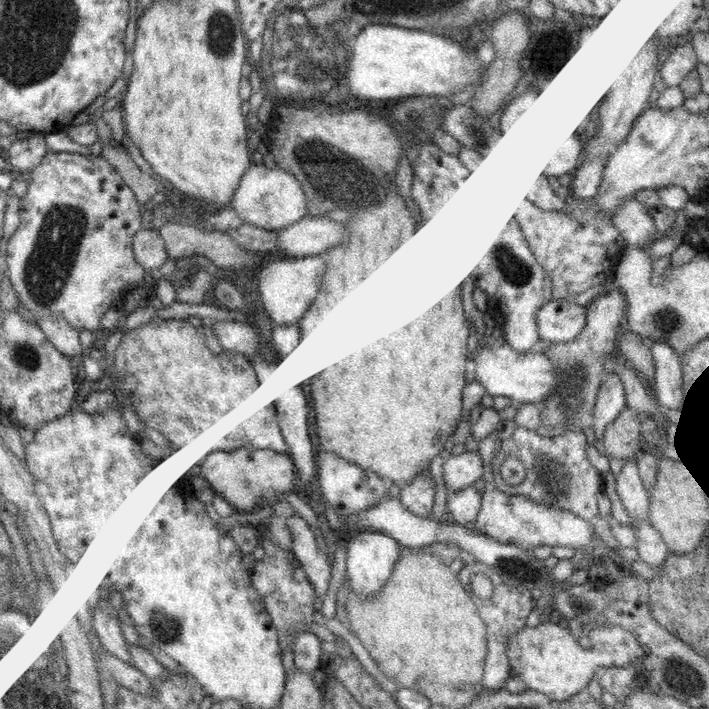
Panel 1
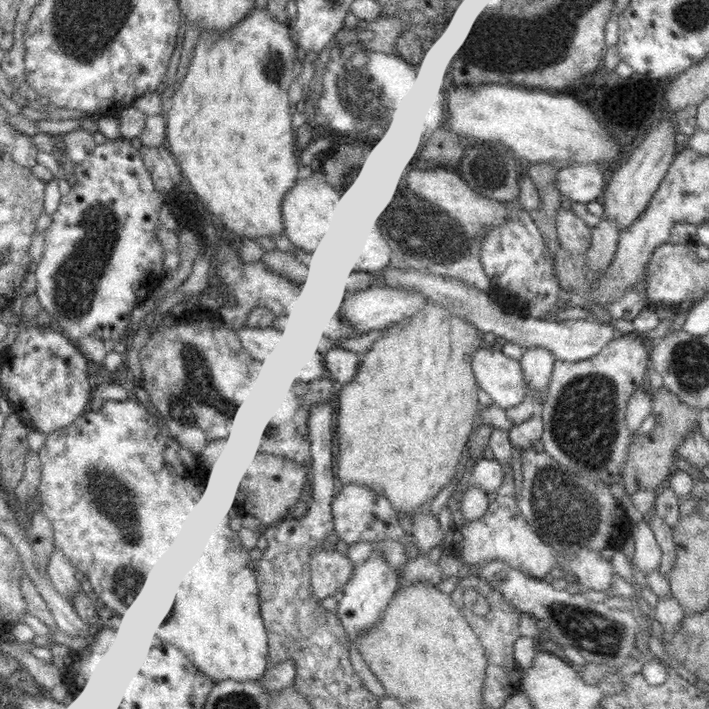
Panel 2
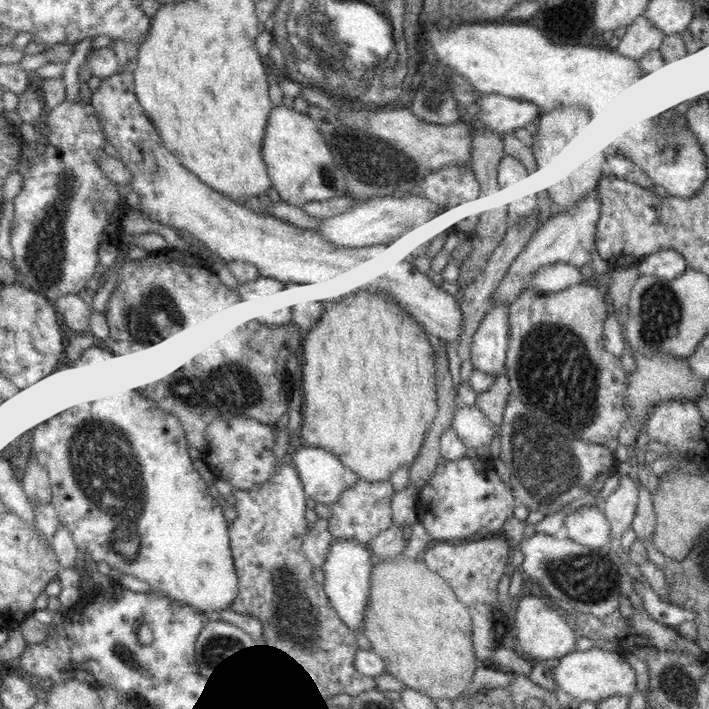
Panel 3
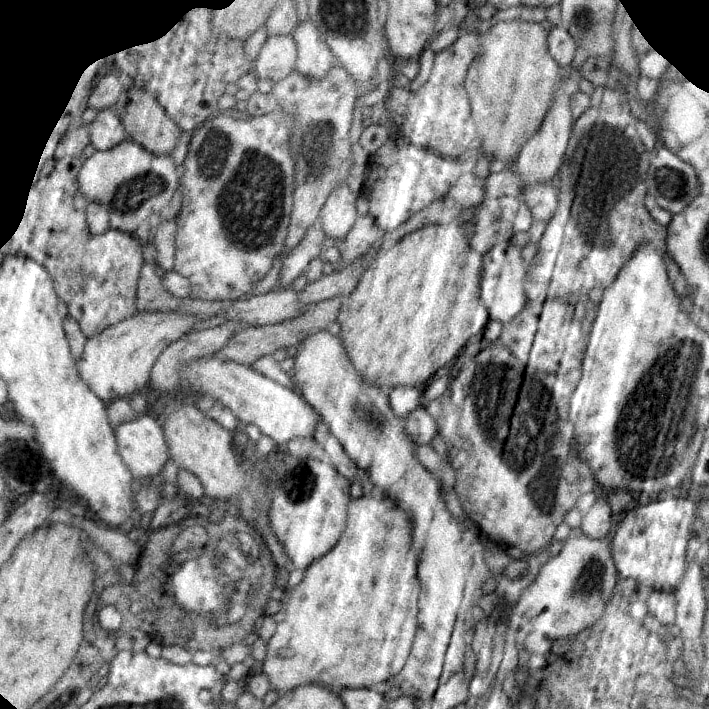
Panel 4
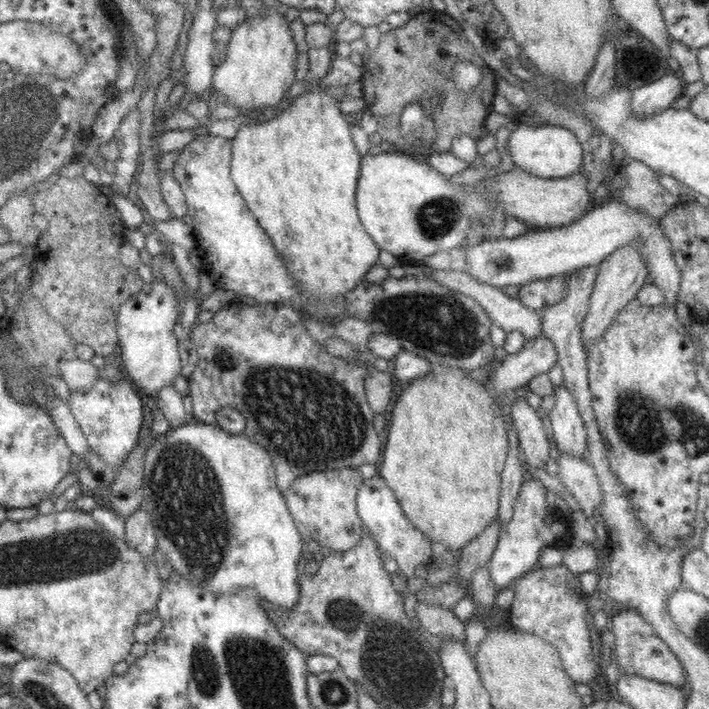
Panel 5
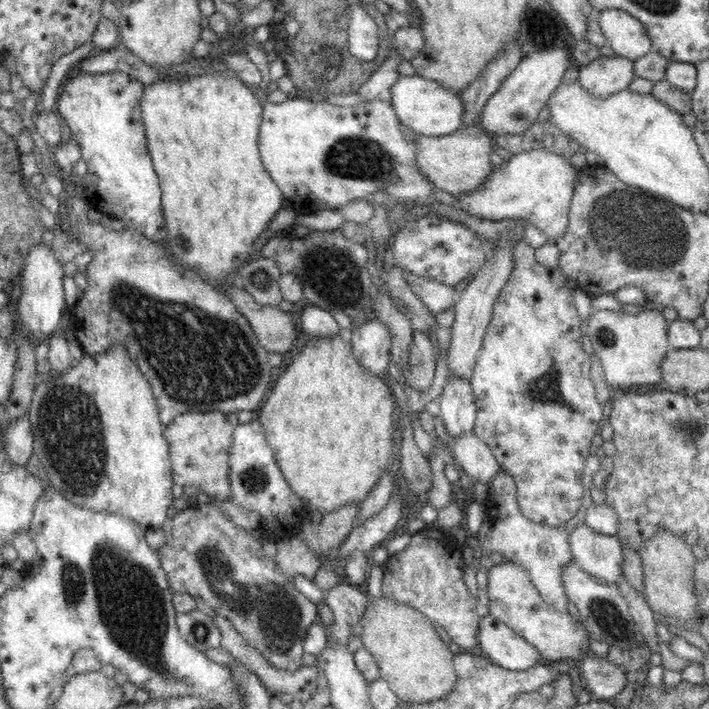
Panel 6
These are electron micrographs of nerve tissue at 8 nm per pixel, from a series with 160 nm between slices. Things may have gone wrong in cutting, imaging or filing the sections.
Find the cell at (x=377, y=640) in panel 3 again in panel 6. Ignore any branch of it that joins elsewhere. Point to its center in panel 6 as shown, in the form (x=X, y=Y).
(x=417, y=665)

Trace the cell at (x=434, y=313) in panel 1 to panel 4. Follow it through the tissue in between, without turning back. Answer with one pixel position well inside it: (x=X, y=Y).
(x=416, y=306)

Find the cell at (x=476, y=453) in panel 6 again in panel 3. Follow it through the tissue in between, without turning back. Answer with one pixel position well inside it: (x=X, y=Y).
(x=474, y=429)

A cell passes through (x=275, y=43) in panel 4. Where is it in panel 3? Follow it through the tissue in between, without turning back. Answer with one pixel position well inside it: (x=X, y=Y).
(x=619, y=507)

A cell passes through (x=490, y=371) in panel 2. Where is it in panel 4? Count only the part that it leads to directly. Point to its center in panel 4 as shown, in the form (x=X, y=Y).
(x=450, y=561)

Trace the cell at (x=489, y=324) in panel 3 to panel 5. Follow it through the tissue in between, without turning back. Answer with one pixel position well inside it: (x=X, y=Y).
(x=569, y=436)

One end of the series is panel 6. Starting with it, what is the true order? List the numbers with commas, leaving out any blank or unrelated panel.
6, 5, 4, 3, 2, 1

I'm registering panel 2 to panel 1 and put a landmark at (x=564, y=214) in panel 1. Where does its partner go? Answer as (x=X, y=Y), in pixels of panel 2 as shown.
(x=600, y=241)

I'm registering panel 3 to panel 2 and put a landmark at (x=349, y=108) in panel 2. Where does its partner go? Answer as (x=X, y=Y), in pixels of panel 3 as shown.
(x=316, y=48)

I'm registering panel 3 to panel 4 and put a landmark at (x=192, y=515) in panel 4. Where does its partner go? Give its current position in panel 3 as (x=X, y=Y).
(x=402, y=86)

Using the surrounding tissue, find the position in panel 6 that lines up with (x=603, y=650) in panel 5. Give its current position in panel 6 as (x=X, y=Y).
(x=475, y=608)

